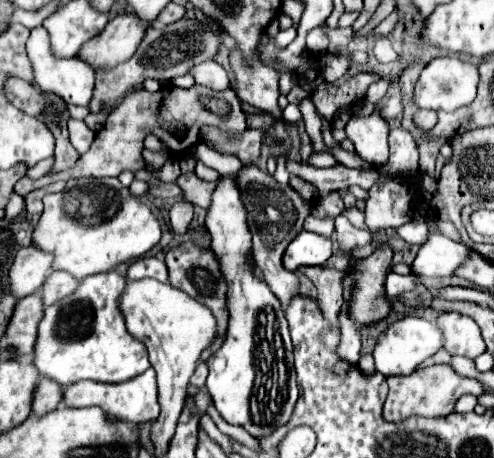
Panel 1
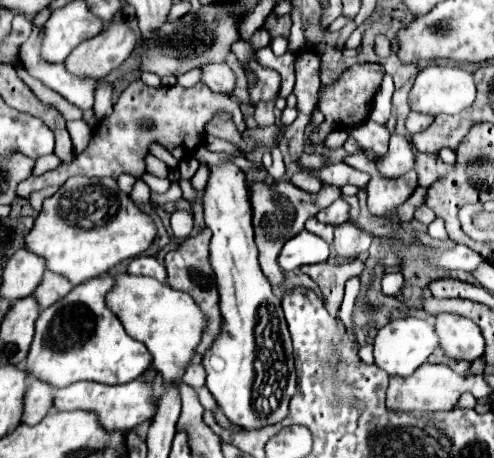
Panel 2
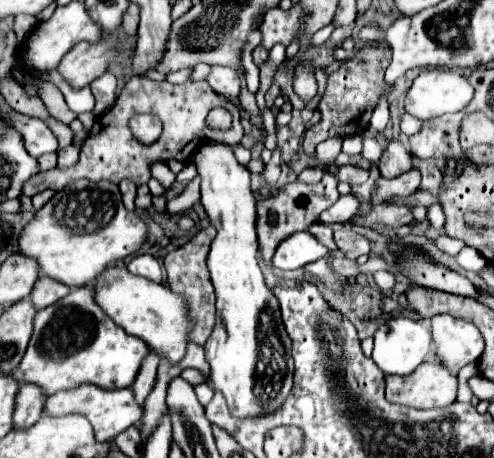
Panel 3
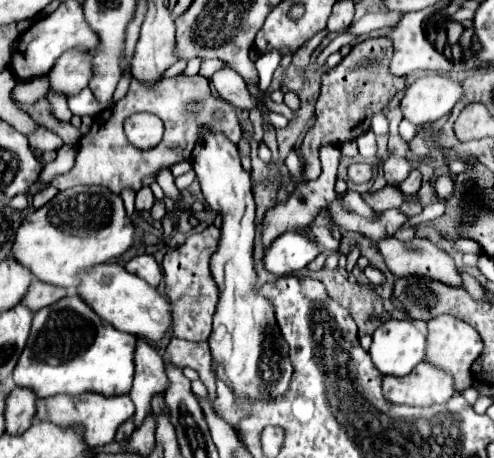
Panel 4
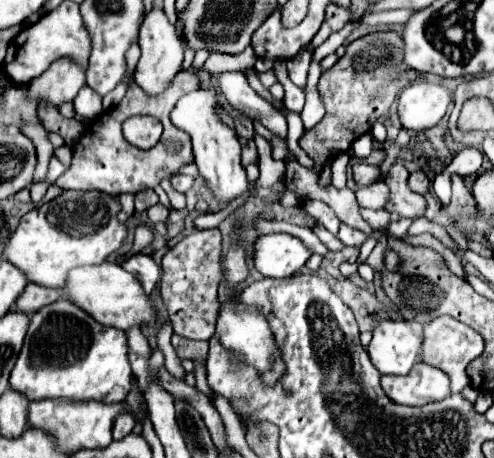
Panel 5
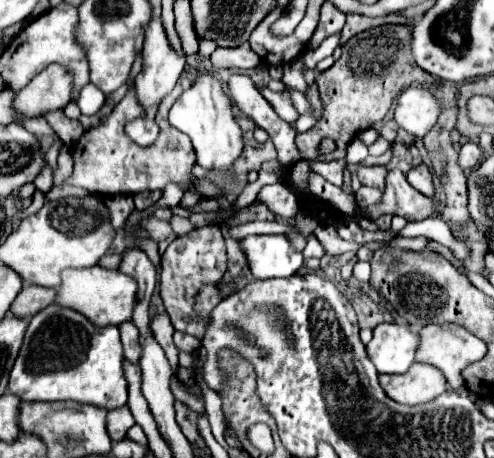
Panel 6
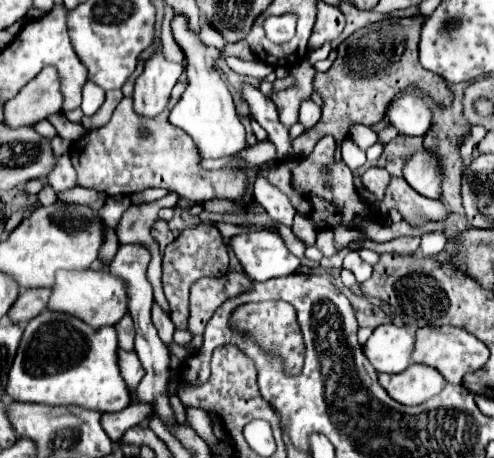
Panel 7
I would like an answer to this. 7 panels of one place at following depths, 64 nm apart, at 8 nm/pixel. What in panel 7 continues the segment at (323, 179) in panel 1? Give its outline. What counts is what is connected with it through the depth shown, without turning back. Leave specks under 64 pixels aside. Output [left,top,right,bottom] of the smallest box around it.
[362,168,390,200]

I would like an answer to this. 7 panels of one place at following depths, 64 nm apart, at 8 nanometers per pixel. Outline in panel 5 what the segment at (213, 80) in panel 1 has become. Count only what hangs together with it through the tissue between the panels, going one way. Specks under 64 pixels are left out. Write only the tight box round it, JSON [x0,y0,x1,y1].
[218,72,288,140]

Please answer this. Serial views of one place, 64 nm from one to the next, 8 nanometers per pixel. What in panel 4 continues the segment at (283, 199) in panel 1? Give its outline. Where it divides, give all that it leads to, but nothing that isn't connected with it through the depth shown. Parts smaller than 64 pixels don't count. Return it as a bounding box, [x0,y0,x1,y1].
[262,146,340,244]

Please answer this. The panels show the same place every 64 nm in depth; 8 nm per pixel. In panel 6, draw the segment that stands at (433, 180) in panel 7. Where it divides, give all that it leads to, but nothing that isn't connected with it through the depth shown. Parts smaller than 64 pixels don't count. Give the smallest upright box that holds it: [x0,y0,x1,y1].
[408,164,434,196]

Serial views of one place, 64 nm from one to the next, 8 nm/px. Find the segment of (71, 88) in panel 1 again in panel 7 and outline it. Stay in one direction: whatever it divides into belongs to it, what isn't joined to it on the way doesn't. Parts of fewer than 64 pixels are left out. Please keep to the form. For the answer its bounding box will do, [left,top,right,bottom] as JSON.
[80,82,104,116]

